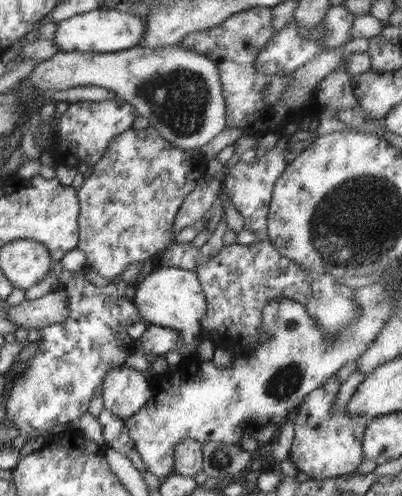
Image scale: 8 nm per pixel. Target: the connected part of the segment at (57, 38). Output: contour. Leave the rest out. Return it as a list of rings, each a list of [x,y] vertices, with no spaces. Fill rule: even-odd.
[[[100,6],[96,10],[56,22],[57,30],[52,41],[60,47],[60,50],[68,52],[113,53],[128,50],[136,47],[146,30],[144,20],[141,20],[138,15]]]

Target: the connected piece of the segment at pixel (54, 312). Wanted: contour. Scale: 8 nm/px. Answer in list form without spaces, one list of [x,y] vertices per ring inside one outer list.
[[[53,290],[41,298],[24,299],[18,306],[7,306],[5,316],[16,329],[38,330],[67,318],[67,304],[67,298]]]

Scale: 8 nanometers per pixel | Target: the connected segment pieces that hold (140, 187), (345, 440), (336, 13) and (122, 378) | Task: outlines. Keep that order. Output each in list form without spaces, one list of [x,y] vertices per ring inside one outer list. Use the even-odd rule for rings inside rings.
[[[152,126],[138,130],[129,128],[115,136],[106,148],[104,156],[92,166],[94,171],[76,190],[79,203],[78,250],[86,254],[87,266],[112,282],[118,278],[130,263],[152,260],[168,249],[175,239],[172,233],[175,217],[186,196],[197,186],[198,178],[206,173],[207,158],[199,149],[186,150],[174,146]]]
[[[336,375],[326,379],[326,382],[316,390],[307,394],[292,415],[294,419],[294,440],[290,447],[289,459],[298,468],[312,479],[336,478],[350,475],[365,460],[362,451],[362,437],[368,424],[364,415],[350,415],[344,408],[330,413],[336,402],[340,379]]]
[[[344,4],[331,6],[324,17],[324,30],[326,35],[320,39],[322,48],[339,48],[347,43],[351,36],[352,23],[356,16],[348,12]]]
[[[128,366],[110,369],[98,392],[103,408],[125,421],[152,398],[149,382],[146,373]]]

